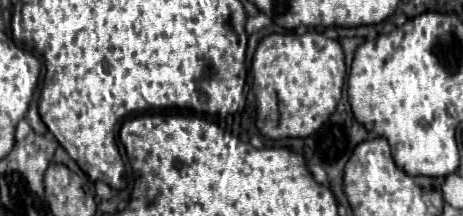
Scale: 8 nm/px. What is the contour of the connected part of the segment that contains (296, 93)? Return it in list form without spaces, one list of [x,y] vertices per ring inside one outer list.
[[[286,32],[270,34],[260,40],[252,58],[254,94],[256,94],[256,126],[266,138],[304,138],[314,134],[336,110],[342,96],[344,76],[344,52],[338,40],[332,40],[318,32]]]

